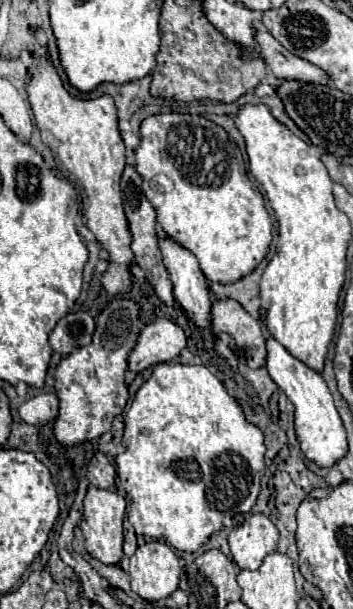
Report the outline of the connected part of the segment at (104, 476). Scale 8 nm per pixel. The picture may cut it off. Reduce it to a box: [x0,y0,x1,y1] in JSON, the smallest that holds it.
[88,454,116,488]

